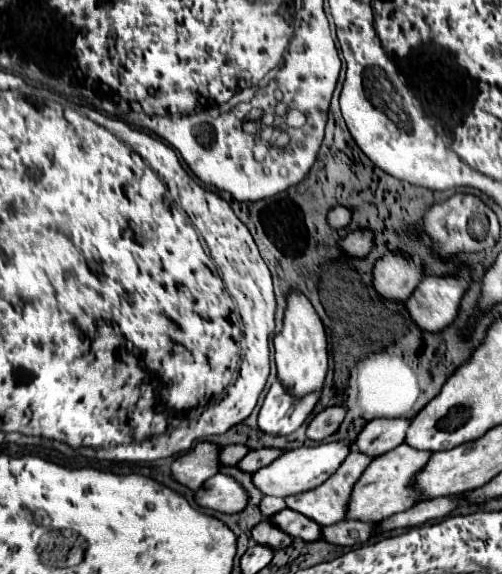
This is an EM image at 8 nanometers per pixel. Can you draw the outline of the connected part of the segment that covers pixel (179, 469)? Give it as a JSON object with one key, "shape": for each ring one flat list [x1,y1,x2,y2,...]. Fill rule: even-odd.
{"shape":[[200,441,192,451,180,455,172,463,172,475,178,483,196,491,206,479,220,471,220,445]]}

